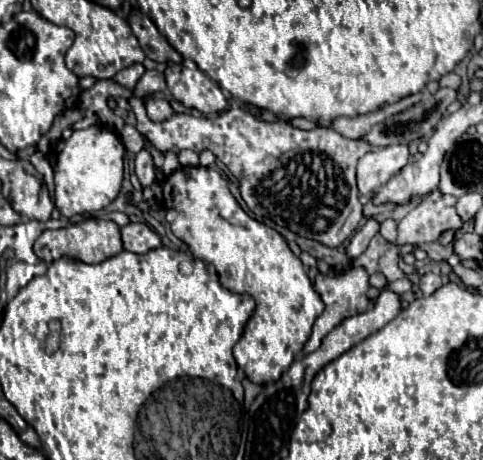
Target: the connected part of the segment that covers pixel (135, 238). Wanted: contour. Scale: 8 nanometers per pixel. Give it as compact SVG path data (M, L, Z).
M128 223L122 227L122 243L126 251L132 253L148 253L162 245L160 235L152 231L146 223Z

